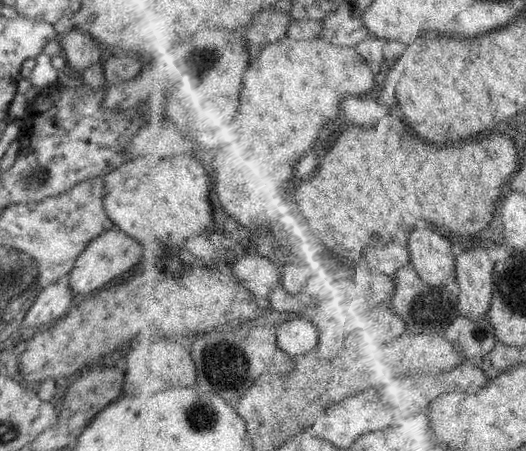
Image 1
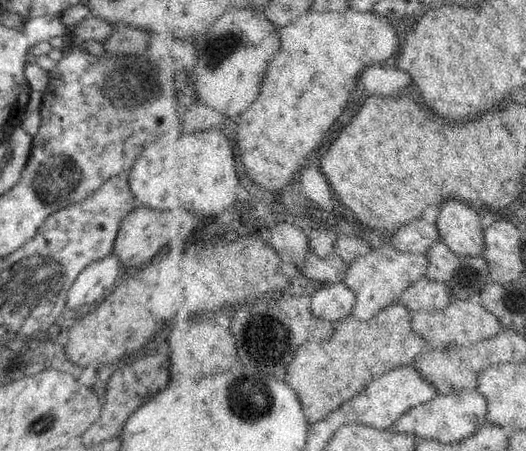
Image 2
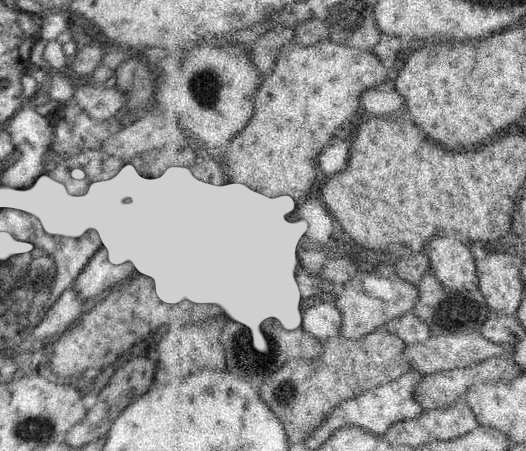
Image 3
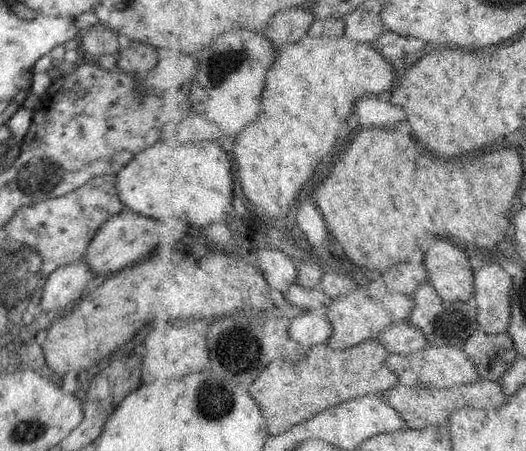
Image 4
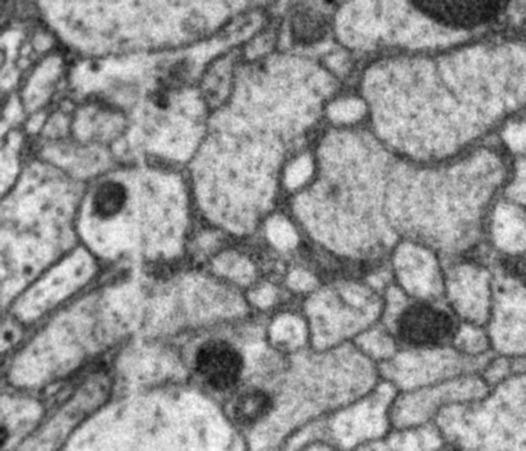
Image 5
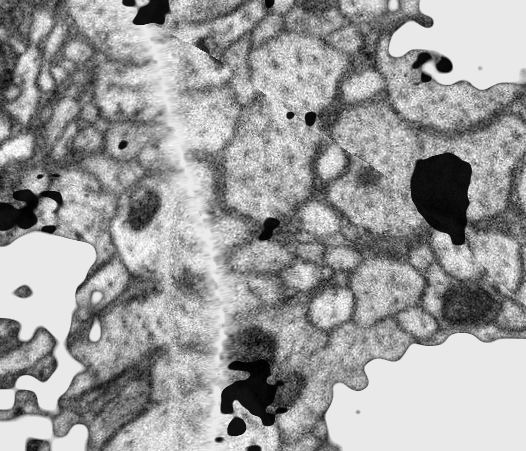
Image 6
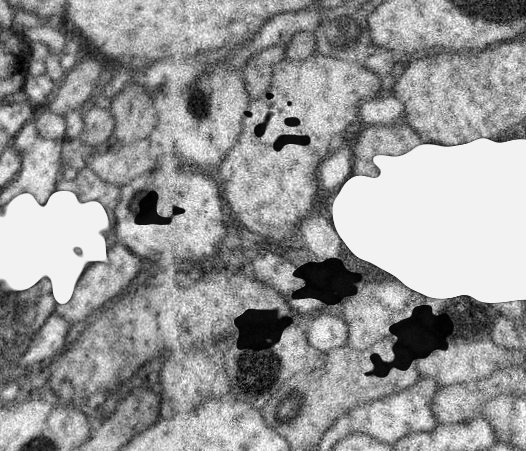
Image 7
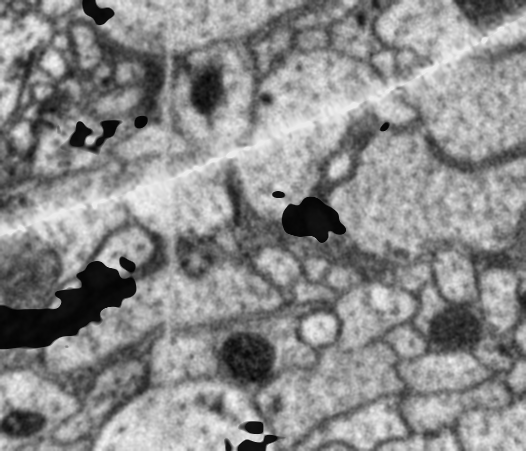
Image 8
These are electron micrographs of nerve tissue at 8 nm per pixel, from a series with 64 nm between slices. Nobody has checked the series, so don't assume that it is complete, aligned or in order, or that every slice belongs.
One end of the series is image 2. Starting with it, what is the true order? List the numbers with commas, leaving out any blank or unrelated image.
2, 4, 1, 8, 3, 7, 5, 6

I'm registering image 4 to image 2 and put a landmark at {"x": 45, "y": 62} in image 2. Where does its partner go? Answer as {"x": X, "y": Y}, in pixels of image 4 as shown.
{"x": 54, "y": 65}

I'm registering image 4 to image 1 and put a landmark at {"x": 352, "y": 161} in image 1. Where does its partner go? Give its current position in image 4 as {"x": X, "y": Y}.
{"x": 367, "y": 164}

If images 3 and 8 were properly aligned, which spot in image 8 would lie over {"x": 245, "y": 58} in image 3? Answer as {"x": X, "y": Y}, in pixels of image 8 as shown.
{"x": 238, "y": 70}

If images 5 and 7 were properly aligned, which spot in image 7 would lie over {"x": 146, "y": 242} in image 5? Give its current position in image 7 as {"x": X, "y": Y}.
{"x": 175, "y": 244}

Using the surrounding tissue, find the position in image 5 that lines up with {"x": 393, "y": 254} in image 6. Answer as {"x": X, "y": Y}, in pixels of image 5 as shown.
{"x": 350, "y": 276}

